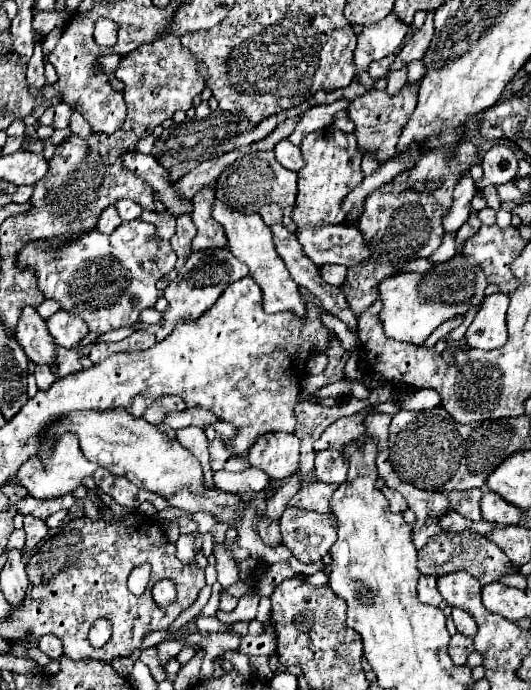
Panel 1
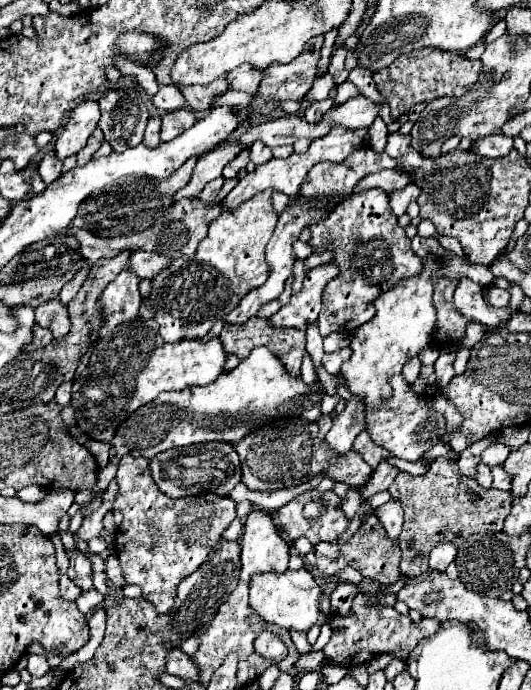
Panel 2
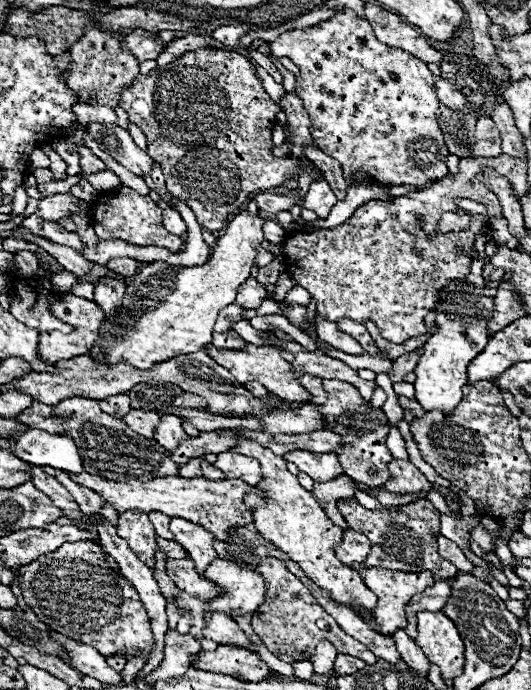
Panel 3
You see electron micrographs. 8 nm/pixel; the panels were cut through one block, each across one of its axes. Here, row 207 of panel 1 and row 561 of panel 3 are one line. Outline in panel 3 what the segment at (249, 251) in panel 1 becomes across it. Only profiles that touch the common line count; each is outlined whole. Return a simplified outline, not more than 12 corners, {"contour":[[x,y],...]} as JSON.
{"contour":[[216,558],[202,576],[220,588],[216,610],[250,614],[264,600],[264,578]]}

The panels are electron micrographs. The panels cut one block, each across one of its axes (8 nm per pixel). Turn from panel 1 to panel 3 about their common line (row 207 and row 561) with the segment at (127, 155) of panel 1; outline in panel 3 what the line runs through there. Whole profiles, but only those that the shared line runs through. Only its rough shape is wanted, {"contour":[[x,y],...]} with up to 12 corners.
{"contour":[[166,560],[166,574],[186,594],[202,600],[218,588],[186,560]]}

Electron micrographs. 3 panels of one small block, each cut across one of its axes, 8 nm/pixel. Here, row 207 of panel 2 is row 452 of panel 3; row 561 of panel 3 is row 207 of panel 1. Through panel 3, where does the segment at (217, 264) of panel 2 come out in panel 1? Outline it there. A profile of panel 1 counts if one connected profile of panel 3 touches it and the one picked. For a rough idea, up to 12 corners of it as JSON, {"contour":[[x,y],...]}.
{"contour":[[330,126],[300,144],[298,228],[342,224],[364,178],[356,138]]}

